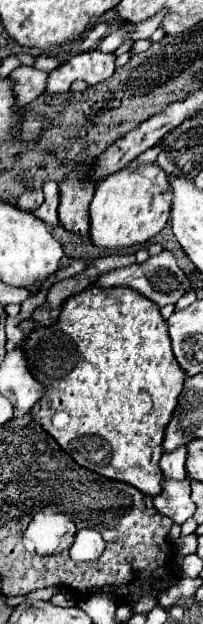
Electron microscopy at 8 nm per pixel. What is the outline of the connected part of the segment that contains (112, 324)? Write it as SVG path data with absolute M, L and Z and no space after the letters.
M87 287L85 291L69 297L61 309L61 315L59 315L59 321L57 325L51 325L51 327L41 327L41 329L35 329L27 339L25 339L25 353L27 353L27 359L29 359L29 367L31 367L31 373L35 375L37 381L41 381L45 385L45 397L33 407L31 415L43 425L43 429L59 441L59 445L85 469L89 471L95 471L97 475L101 477L107 477L107 479L113 479L113 481L121 481L121 483L127 483L127 485L133 485L135 489L139 489L141 493L149 495L149 497L157 497L157 493L161 493L161 481L163 481L163 473L159 469L159 459L163 455L163 449L161 449L161 441L163 441L163 433L165 433L165 425L169 423L171 415L173 415L173 409L177 407L177 397L183 389L183 381L185 381L185 373L181 371L181 367L177 365L175 357L173 357L173 351L171 351L171 339L169 339L169 333L167 333L167 323L165 319L161 317L159 313L159 307L149 301L147 297L141 297L137 291L129 289L129 287L111 287L111 289L105 289L105 287Z

